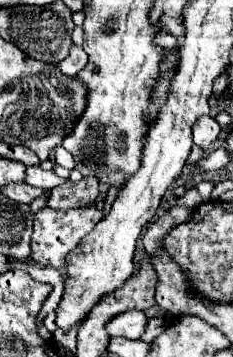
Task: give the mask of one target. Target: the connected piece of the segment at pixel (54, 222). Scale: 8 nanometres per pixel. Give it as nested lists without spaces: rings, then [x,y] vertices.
[[[44,207],[40,213],[34,215],[34,233],[32,233],[32,261],[36,261],[42,267],[56,267],[64,269],[66,255],[80,243],[80,239],[92,229],[90,221],[84,213],[94,213],[94,225],[102,219],[102,213],[96,207],[80,207],[80,209],[68,209],[68,211],[54,211],[50,207]]]

